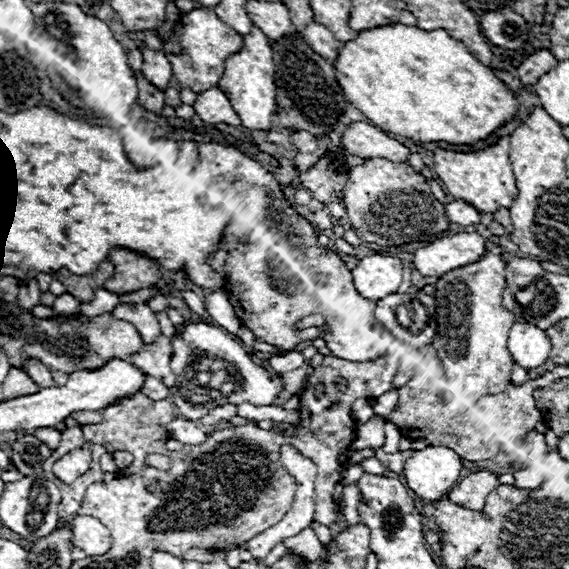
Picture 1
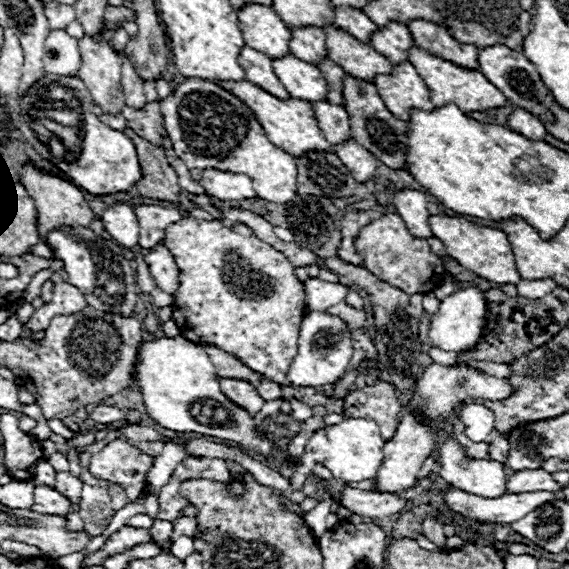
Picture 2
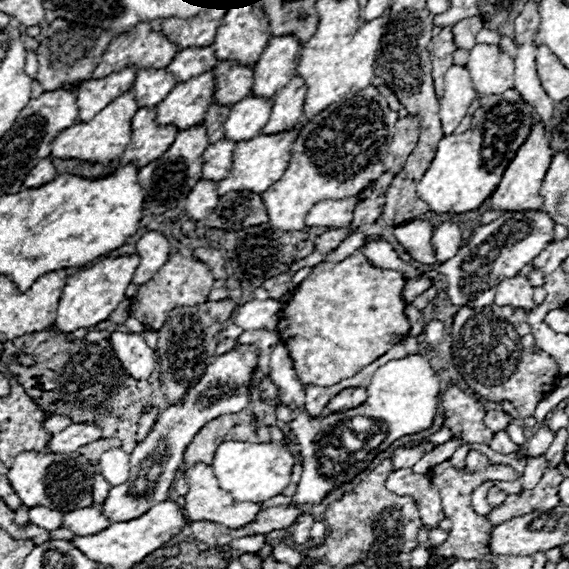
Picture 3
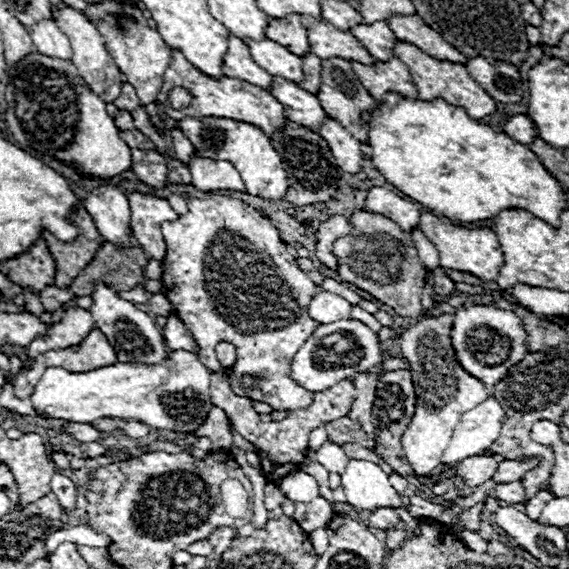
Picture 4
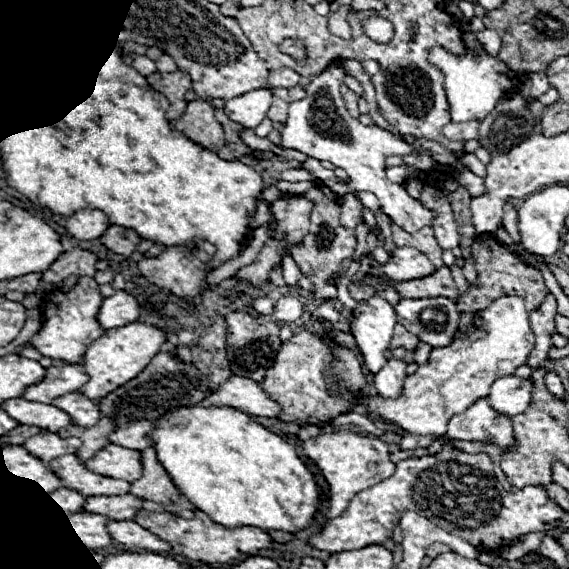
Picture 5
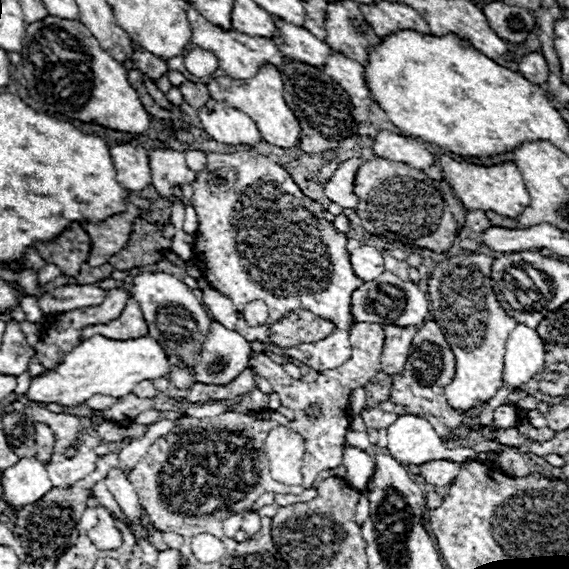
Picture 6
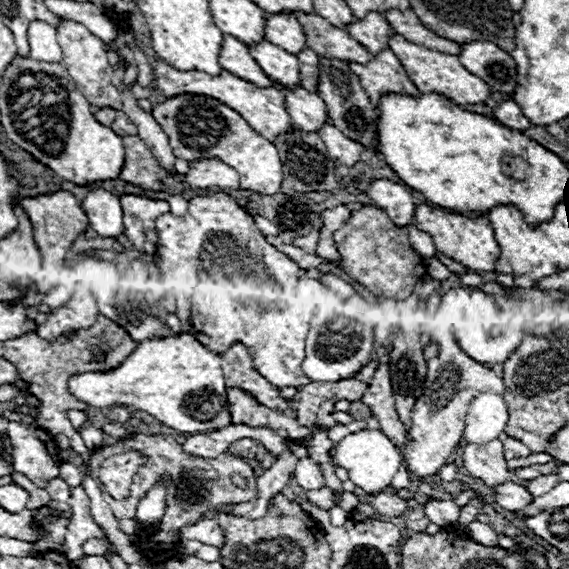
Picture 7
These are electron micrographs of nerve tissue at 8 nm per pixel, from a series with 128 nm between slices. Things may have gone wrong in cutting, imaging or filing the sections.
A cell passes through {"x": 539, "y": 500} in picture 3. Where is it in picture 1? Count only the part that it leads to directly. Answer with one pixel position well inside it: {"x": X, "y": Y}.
{"x": 52, "y": 438}

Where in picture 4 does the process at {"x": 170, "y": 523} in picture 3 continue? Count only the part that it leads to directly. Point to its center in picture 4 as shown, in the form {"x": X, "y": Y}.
{"x": 562, "y": 511}

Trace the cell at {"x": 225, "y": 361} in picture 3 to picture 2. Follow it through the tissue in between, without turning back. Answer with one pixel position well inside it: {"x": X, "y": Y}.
{"x": 488, "y": 479}

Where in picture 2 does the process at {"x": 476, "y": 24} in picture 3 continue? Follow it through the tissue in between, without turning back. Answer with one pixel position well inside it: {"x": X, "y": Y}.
{"x": 90, "y": 8}

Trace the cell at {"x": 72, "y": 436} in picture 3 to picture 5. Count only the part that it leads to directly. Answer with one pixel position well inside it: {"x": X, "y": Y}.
{"x": 496, "y": 342}

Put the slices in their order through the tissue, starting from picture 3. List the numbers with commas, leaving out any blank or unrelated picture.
3, 2, 7, 4, 6, 1, 5

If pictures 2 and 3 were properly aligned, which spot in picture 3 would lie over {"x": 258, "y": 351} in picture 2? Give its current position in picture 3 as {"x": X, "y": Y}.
{"x": 328, "y": 369}

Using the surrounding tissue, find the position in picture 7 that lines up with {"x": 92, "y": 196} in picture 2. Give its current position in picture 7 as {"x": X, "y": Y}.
{"x": 83, "y": 195}

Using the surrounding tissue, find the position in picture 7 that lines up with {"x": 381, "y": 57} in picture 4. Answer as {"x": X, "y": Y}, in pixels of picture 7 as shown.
{"x": 365, "y": 41}

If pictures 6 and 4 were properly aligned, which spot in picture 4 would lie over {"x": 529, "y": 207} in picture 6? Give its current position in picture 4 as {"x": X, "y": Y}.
{"x": 500, "y": 263}

